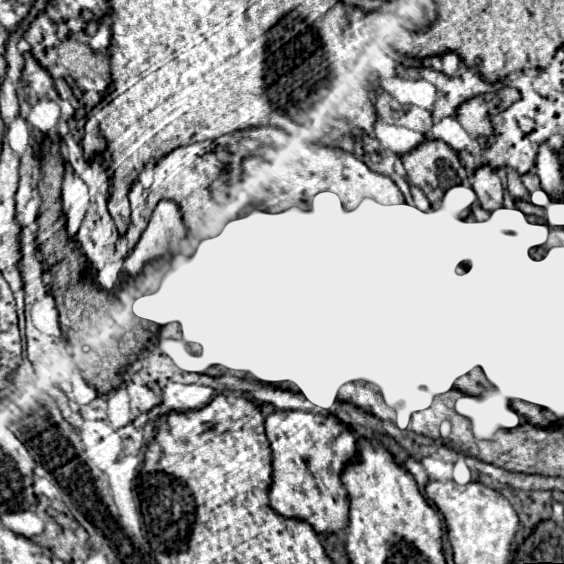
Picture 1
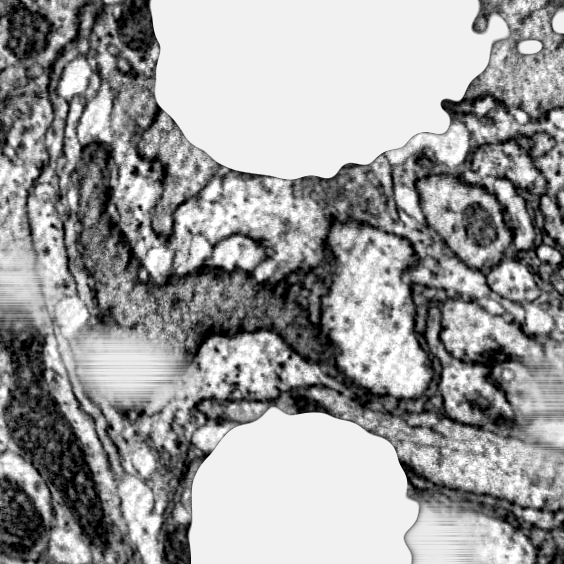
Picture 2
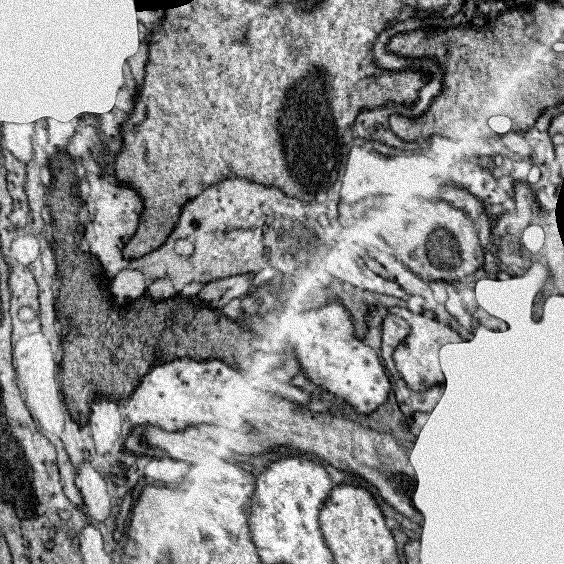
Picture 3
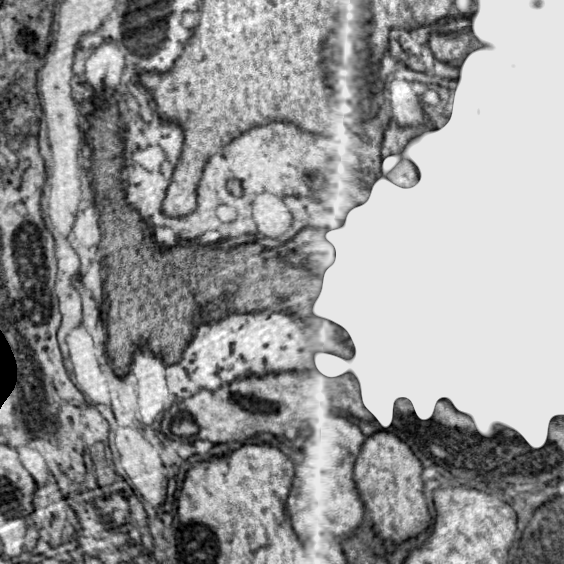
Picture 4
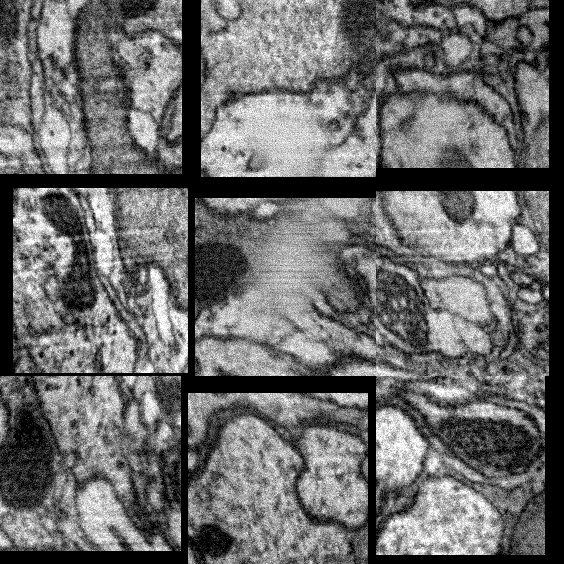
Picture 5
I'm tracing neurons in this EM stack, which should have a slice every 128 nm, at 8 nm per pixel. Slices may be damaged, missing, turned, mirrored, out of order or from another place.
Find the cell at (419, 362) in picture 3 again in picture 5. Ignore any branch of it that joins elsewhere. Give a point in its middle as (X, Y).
(458, 294)

